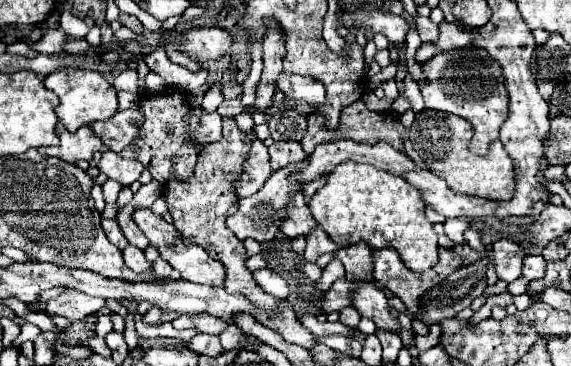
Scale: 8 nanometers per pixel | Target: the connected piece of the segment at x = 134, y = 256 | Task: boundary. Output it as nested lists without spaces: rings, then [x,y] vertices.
[[[128,245],[124,251],[124,261],[126,261],[126,265],[134,271],[134,273],[144,273],[144,271],[152,271],[152,267],[150,267],[150,263],[146,261],[146,257],[144,257],[144,251],[140,251],[138,247],[134,247],[134,245]]]

